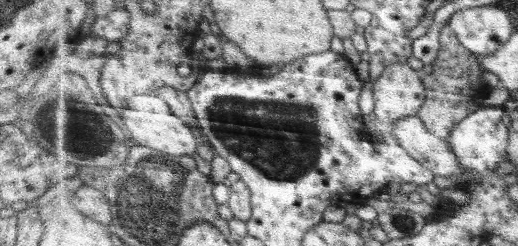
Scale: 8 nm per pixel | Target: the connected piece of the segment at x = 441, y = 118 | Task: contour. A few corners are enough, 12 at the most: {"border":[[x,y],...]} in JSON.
{"border":[[447,25],[418,114],[448,141],[484,107],[487,69]]}

